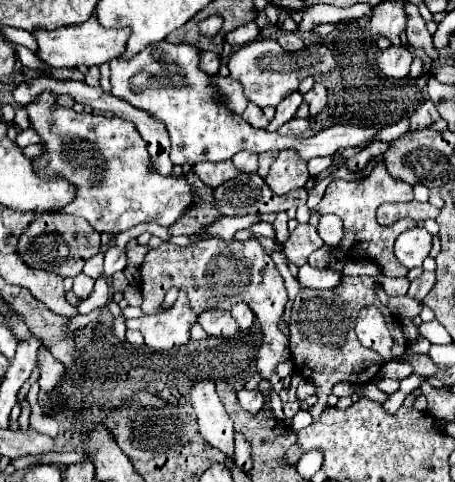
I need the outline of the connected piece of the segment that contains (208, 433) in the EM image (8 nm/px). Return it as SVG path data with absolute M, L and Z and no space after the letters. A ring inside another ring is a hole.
M210 380L198 382L190 390L190 402L196 410L202 438L220 448L226 456L234 456L234 424L224 412L224 406L216 394L216 386Z

